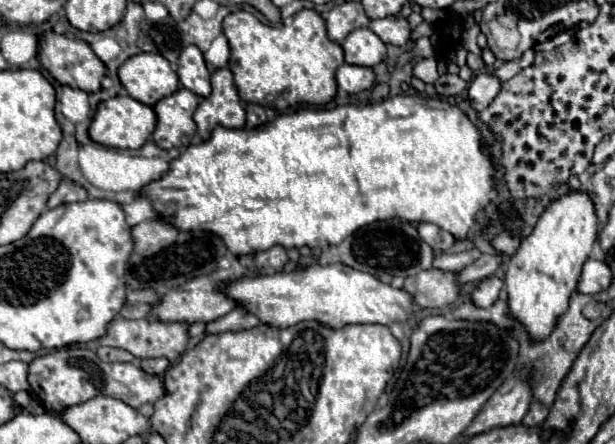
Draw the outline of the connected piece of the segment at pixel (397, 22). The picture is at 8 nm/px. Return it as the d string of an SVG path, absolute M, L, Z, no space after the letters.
M384 17L384 19L374 19L368 25L384 43L388 45L406 45L410 39L410 27L406 19L400 17Z

